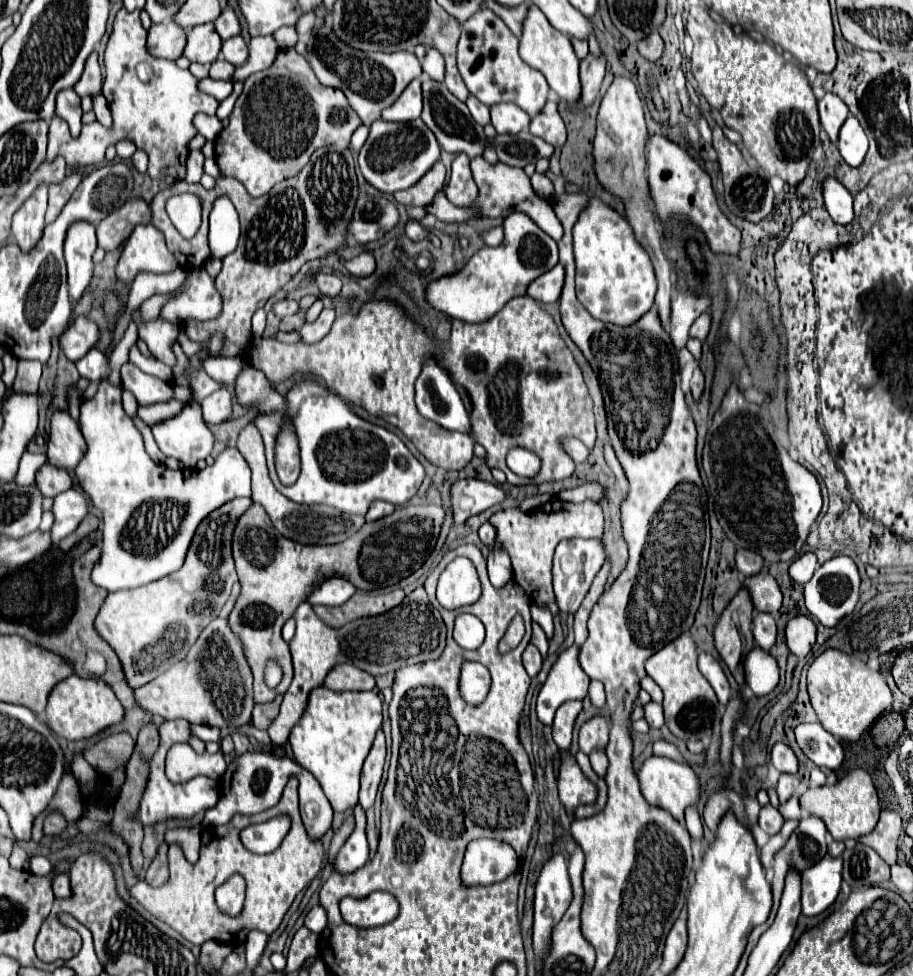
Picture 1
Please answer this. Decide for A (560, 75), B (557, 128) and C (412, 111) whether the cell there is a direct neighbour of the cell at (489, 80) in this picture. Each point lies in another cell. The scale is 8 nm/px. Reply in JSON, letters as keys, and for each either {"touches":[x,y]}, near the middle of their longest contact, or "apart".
{"A":{"touches":[532,66]},"B":{"touches":[540,110]},"C":"apart"}

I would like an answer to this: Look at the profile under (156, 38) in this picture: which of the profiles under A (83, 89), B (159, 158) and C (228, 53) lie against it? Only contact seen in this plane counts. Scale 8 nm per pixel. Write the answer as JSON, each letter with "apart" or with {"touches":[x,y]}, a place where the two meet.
{"A":"apart","B":{"touches":[154,55]},"C":"apart"}

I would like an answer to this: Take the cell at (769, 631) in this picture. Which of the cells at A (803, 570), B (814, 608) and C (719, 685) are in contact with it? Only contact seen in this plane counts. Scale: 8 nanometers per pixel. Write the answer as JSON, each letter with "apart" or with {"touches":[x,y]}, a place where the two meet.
{"A":"apart","B":"apart","C":"apart"}

